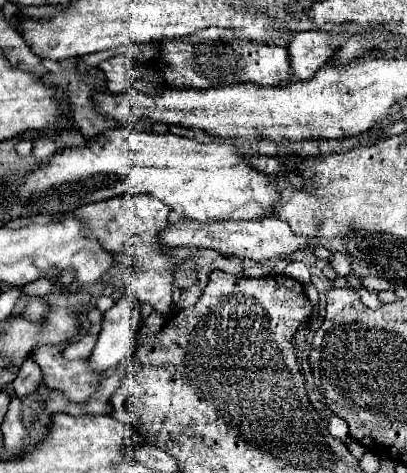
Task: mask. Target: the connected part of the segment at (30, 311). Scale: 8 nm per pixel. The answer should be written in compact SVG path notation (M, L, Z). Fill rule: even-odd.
M25 295L25 299L23 299L25 303L27 303L27 307L25 307L25 317L29 317L31 321L39 321L39 317L43 317L45 315L45 301L43 299L39 299L39 297L27 297Z

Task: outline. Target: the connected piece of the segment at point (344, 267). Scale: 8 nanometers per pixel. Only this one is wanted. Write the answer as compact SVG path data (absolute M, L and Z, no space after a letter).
M331 253L329 263L331 263L331 267L335 269L335 273L337 273L337 275L347 277L347 275L351 273L351 263L349 263L347 255L343 255L343 253Z

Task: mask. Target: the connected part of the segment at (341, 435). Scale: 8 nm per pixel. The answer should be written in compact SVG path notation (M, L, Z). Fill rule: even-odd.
M331 417L331 421L329 421L329 433L333 435L333 437L337 437L337 439L341 439L341 441L349 441L351 437L349 437L349 429L347 429L347 423L343 421L343 419L339 419L339 417Z

